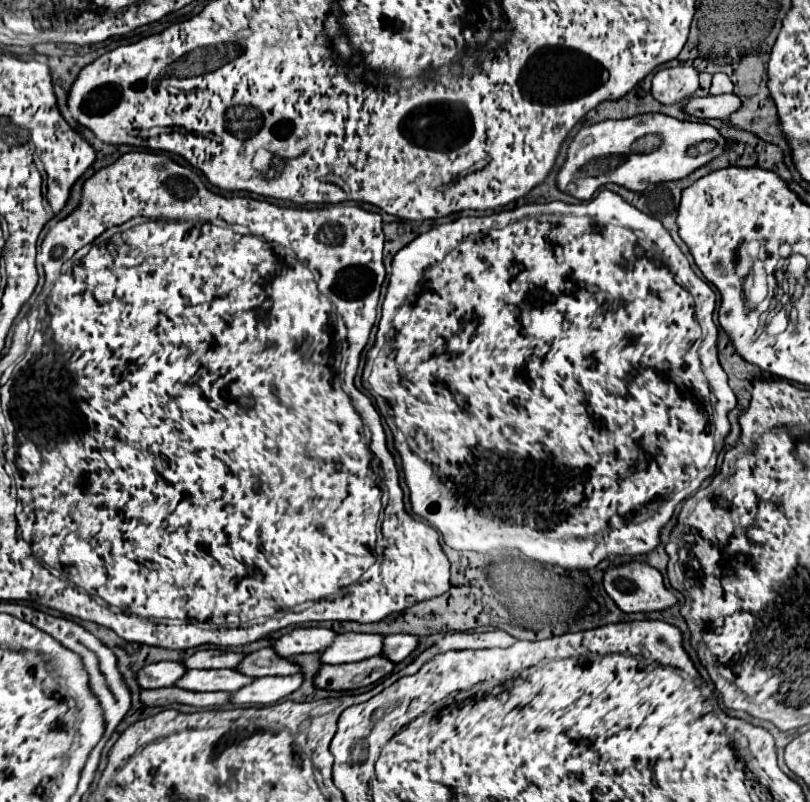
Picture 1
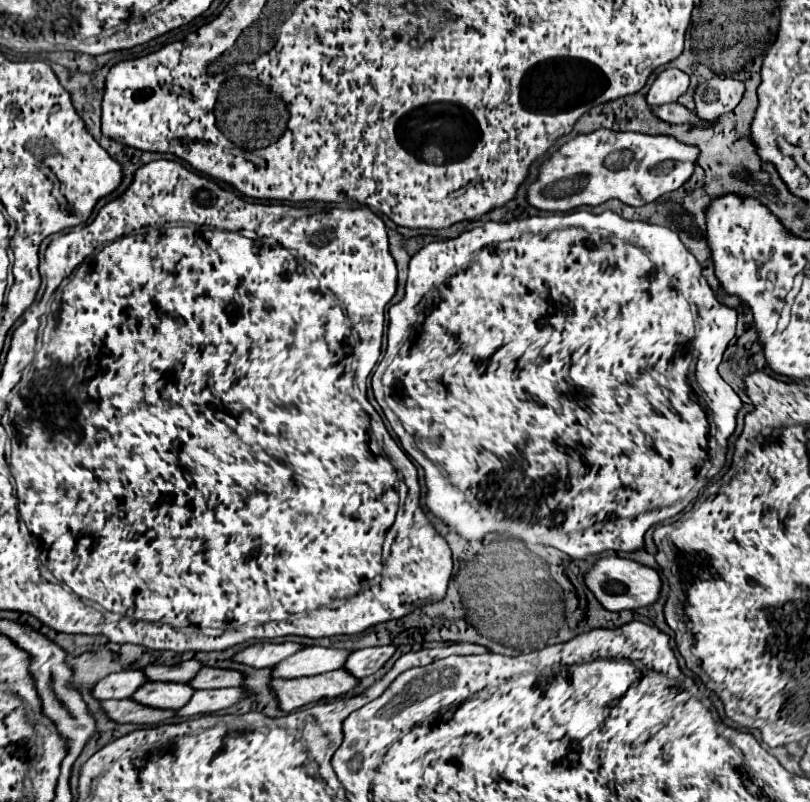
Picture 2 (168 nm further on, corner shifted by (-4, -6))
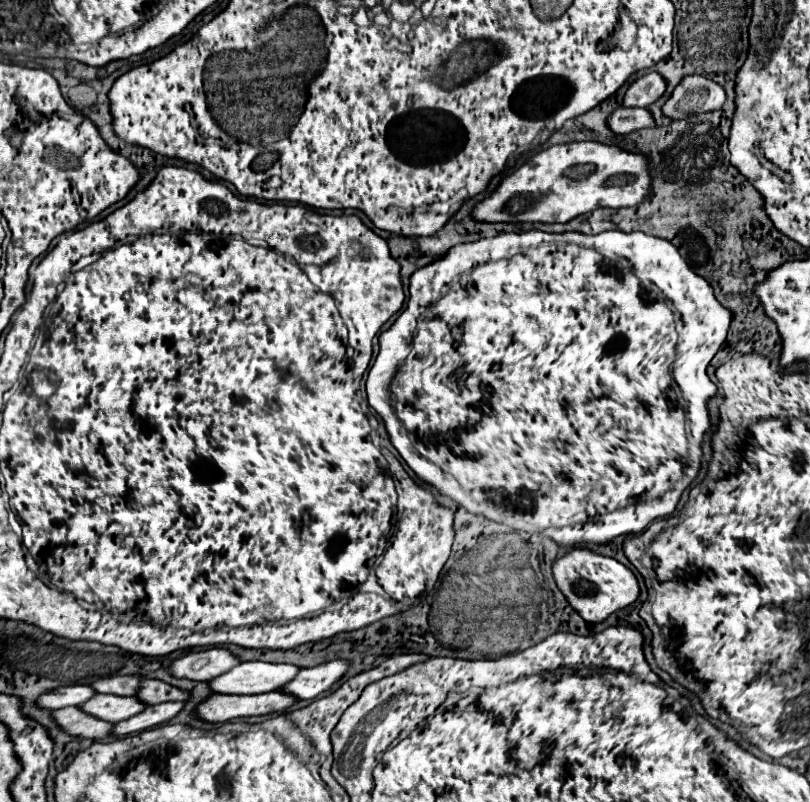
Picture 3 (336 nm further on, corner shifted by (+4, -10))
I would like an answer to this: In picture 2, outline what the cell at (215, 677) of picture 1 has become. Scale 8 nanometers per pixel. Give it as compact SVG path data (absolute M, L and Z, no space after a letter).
M148 682L144 684L144 688L138 688L136 696L130 696L130 700L136 700L138 704L150 704L152 708L176 710L182 704L186 704L192 694L194 694L194 688L190 688L188 684Z

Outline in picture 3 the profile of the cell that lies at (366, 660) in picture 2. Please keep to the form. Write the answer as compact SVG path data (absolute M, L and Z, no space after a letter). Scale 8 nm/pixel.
M330 660L314 668L304 668L300 670L300 676L296 676L296 680L286 684L282 690L294 694L300 700L314 700L320 694L332 690L344 678L350 666L352 664L348 660Z

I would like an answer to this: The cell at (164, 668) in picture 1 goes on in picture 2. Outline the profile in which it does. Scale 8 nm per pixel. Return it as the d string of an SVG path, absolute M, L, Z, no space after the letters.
M122 670L116 674L108 674L100 678L94 688L92 696L96 700L108 700L108 698L130 698L136 688L146 684L146 678L138 670Z

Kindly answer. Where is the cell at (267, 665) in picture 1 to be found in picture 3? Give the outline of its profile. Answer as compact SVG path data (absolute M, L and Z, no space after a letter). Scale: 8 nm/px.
M146 680L144 688L140 688L138 698L146 700L146 704L160 704L160 702L170 702L170 700L186 700L190 696L188 690L176 688L172 684L166 684L164 680Z

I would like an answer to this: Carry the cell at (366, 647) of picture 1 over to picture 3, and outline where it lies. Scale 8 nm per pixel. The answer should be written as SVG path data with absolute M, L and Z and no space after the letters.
M242 662L240 666L210 680L210 688L216 694L262 694L282 688L294 680L302 668L296 664L274 662Z

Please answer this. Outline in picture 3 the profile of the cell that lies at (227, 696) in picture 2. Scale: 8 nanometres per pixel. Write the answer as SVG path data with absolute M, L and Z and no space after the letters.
M162 702L156 706L148 706L142 714L136 714L124 722L118 722L114 726L114 736L128 736L134 732L142 732L142 730L150 730L156 728L160 724L170 722L182 708L186 706L186 702Z

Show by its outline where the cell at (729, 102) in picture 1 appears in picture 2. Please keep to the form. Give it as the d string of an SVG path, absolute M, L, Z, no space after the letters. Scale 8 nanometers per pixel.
M672 102L672 104L664 104L664 106L654 106L652 114L658 116L662 122L670 122L670 124L682 124L682 122L692 122L692 124L704 124L704 120L700 120L694 112L682 108L680 104Z

